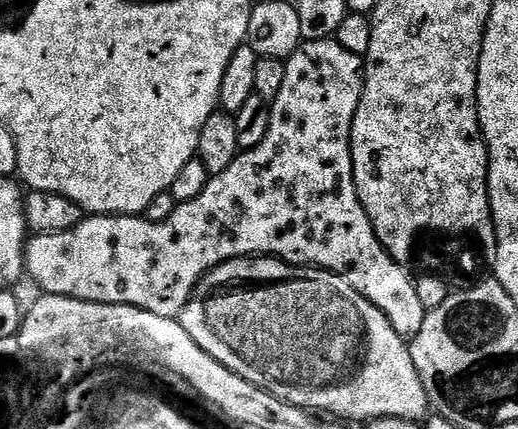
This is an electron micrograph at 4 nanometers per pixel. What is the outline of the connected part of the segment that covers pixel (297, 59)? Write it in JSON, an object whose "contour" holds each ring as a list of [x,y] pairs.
{"contour":[[[316,38],[313,40],[303,41],[301,46],[297,46],[294,49],[294,53],[290,55],[289,58],[285,59],[284,69],[282,72],[282,83],[280,84],[280,92],[276,92],[276,96],[269,103],[268,106],[268,128],[264,132],[264,140],[260,140],[260,144],[255,146],[253,150],[242,150],[238,157],[232,160],[232,164],[228,164],[228,168],[224,172],[213,175],[210,181],[207,182],[204,192],[200,192],[195,198],[190,198],[187,202],[179,202],[173,208],[174,211],[167,216],[163,222],[149,222],[146,216],[135,216],[132,214],[91,214],[89,216],[83,217],[83,222],[79,226],[70,226],[67,230],[60,230],[62,228],[51,228],[47,229],[45,232],[35,233],[33,237],[27,241],[24,247],[24,270],[25,273],[30,273],[30,278],[39,286],[39,291],[45,292],[47,294],[64,294],[67,298],[84,298],[91,302],[126,302],[129,306],[138,306],[141,310],[150,310],[154,314],[165,314],[167,316],[177,315],[178,309],[187,301],[191,301],[192,295],[194,293],[194,287],[198,285],[203,274],[207,270],[223,263],[227,262],[229,258],[244,258],[247,256],[273,256],[276,258],[284,258],[287,262],[292,262],[295,264],[301,264],[303,266],[313,266],[322,267],[325,270],[330,270],[334,274],[340,274],[342,277],[347,278],[348,281],[355,286],[358,291],[363,294],[364,297],[368,299],[372,304],[376,304],[376,308],[380,308],[380,312],[384,312],[384,316],[388,316],[388,320],[392,324],[392,328],[396,328],[396,332],[404,339],[413,338],[416,332],[420,332],[420,324],[424,324],[426,319],[427,308],[424,304],[420,304],[420,292],[418,291],[418,282],[416,278],[406,271],[407,267],[401,262],[395,262],[394,257],[385,250],[382,246],[382,242],[376,236],[376,232],[372,228],[372,220],[368,216],[368,212],[364,212],[364,204],[360,204],[360,196],[356,192],[356,184],[354,183],[354,173],[352,172],[352,152],[350,151],[350,133],[352,132],[352,120],[356,116],[356,108],[360,104],[360,96],[362,95],[362,76],[364,73],[364,62],[361,57],[358,58],[349,50],[346,46],[341,46],[340,43],[334,42],[338,40],[331,40],[330,38]]]}

